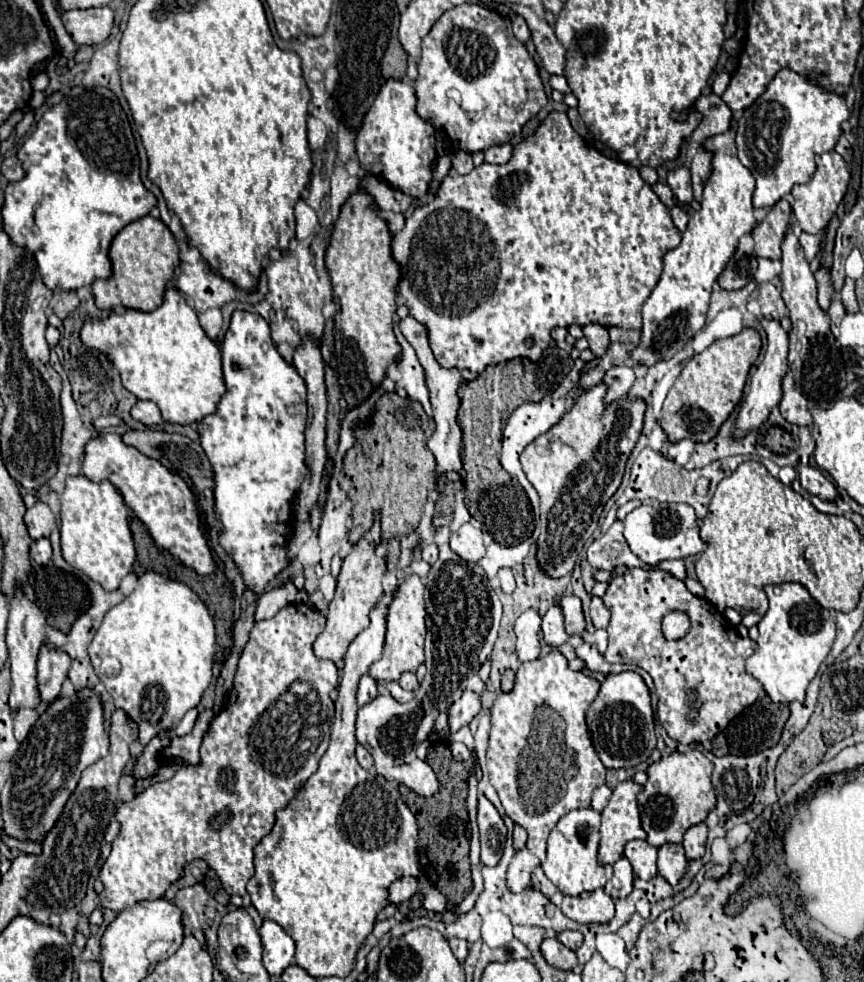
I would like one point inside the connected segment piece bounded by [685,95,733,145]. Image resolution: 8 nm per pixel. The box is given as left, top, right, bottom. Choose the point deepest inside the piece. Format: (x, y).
(716, 115)

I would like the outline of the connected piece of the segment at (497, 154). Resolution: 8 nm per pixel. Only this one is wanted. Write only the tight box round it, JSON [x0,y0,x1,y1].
[485,143,513,165]

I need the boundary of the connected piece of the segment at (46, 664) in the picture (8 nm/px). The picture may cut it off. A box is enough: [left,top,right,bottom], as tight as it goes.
[37,647,71,703]

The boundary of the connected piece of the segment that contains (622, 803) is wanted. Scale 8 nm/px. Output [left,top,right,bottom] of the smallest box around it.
[599,779,645,863]

